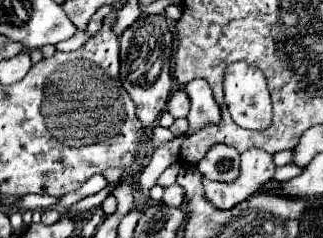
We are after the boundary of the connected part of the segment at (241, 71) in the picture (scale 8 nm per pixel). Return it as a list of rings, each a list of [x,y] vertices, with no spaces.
[[[234,62],[224,74],[224,96],[238,126],[262,131],[272,123],[272,102],[264,74],[246,62]]]

